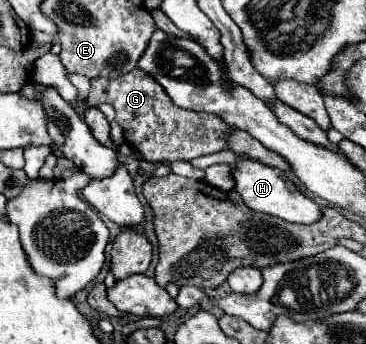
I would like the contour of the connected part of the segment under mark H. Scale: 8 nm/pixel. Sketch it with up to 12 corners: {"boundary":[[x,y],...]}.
{"boundary":[[252,158],[230,166],[248,208],[312,224],[316,202],[288,190],[284,172]]}

